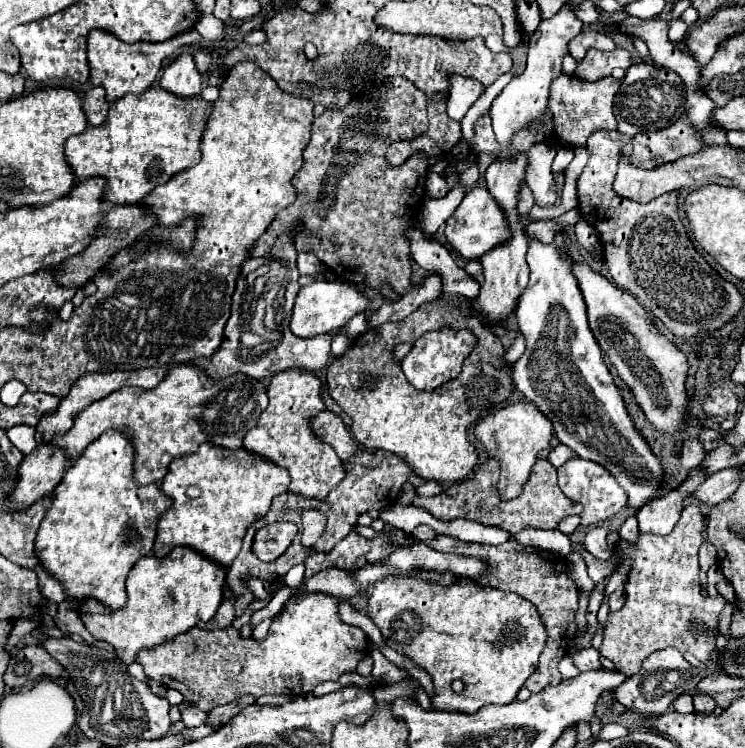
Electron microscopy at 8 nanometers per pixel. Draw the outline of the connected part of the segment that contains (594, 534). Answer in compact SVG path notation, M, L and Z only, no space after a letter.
M595 526L595 528L591 528L589 532L587 532L587 536L585 536L585 540L583 540L583 544L587 546L587 550L597 558L597 560L609 560L611 558L611 548L607 546L607 534L609 534L609 530L605 528L605 526Z

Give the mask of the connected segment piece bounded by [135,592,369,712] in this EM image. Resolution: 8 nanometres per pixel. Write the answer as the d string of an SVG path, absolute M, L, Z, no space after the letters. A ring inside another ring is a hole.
M315 592L309 596L299 598L297 602L289 602L287 608L273 618L269 634L263 642L255 642L253 638L243 640L237 630L199 630L197 626L191 628L187 634L179 634L165 646L155 646L151 650L141 650L137 660L145 676L151 680L161 682L167 688L175 688L185 696L187 704L195 704L205 712L211 712L219 704L229 704L243 694L253 694L255 698L263 694L287 694L287 696L305 696L309 694L319 682L325 680L339 680L345 672L355 672L357 662L367 656L369 638L367 634L357 628L349 626L339 618L339 598L333 594Z

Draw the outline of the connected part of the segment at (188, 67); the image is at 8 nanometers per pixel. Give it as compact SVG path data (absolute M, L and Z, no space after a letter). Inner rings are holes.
M191 52L177 56L161 76L161 86L173 94L183 98L197 96L201 92L201 74L195 68L195 60Z

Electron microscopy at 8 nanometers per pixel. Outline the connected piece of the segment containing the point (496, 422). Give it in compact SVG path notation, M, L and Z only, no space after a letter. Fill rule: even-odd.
M519 402L509 404L495 414L489 414L475 426L475 436L483 442L489 454L499 460L501 464L501 478L499 478L499 496L515 498L523 492L527 478L531 476L531 468L537 462L537 454L551 444L553 438L553 424L551 420L533 404L533 402Z

